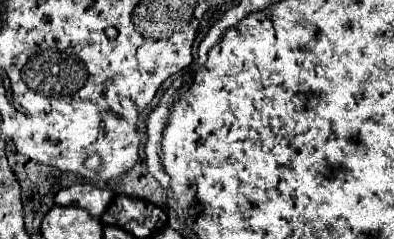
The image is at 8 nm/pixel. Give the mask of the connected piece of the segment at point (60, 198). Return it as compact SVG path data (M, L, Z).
M73 184L55 196L55 204L79 206L79 208L85 208L93 218L101 218L111 198L113 198L111 190L99 190L91 184Z

